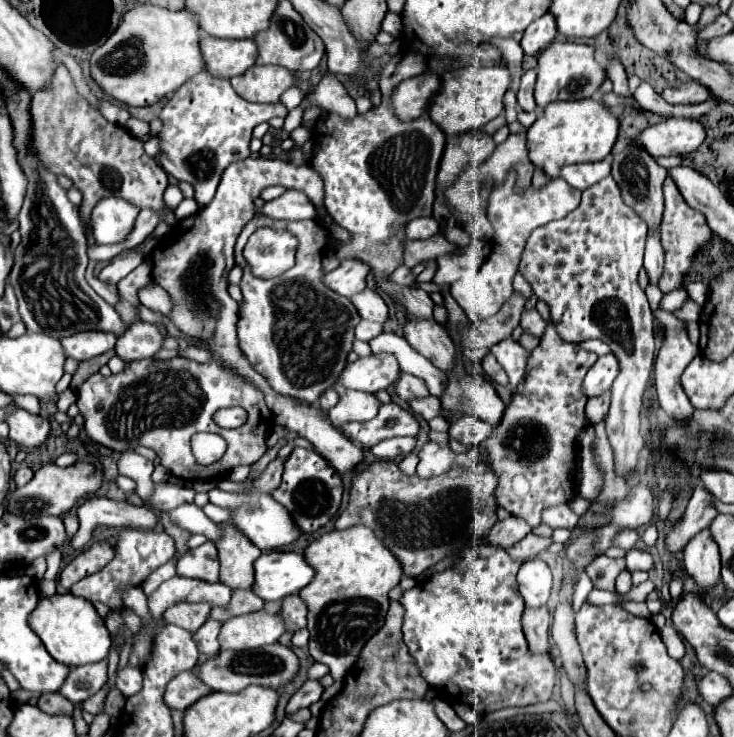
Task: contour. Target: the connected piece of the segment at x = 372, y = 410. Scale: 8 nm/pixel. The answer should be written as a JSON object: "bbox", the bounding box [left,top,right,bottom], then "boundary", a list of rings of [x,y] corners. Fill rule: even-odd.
{"bbox":[327,381,381,429],"boundary":[[[339,381],[333,387],[339,393],[339,403],[327,411],[327,417],[333,423],[333,427],[339,429],[341,425],[351,421],[369,421],[377,415],[381,403],[375,397],[375,393],[349,391],[341,387]]]}

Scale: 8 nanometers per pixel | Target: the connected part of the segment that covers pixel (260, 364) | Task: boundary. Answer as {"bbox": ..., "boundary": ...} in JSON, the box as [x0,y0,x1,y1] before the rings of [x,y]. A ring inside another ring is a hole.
{"bbox":[235,217,361,403],"boundary":[[[253,217],[241,231],[235,247],[235,261],[243,269],[243,303],[239,307],[237,339],[239,349],[251,367],[267,379],[267,383],[281,395],[301,399],[305,403],[317,403],[321,393],[329,389],[341,375],[347,353],[355,341],[355,327],[361,321],[351,299],[329,291],[321,283],[325,271],[321,267],[323,251],[321,243],[327,243],[329,229],[321,227],[319,221],[277,221],[277,219],[257,219]],[[281,225],[299,239],[297,263],[293,269],[285,271],[275,279],[257,279],[251,273],[249,263],[245,263],[243,247],[247,237],[259,227]]]}

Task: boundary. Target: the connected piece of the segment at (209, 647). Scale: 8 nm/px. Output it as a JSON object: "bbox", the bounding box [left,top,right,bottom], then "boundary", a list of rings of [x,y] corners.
{"bbox":[195,619,221,657],"boundary":[[[207,619],[199,631],[195,631],[195,643],[197,643],[197,649],[199,653],[207,655],[207,657],[213,657],[219,653],[219,641],[217,641],[217,635],[219,635],[219,629],[221,629],[221,623],[215,621],[215,619]]]}

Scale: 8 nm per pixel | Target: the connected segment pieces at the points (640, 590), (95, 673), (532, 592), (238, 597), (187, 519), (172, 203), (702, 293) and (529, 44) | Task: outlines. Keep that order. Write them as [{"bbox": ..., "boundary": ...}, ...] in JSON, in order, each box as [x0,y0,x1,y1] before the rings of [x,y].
[{"bbox":[629,581,655,601],"boundary":[[[645,581],[645,583],[641,583],[641,585],[631,589],[629,599],[633,599],[633,601],[645,601],[651,591],[655,591],[655,583],[653,581]]]},{"bbox":[61,661,107,703],"boundary":[[[107,661],[73,667],[67,681],[61,687],[61,695],[73,703],[83,703],[95,695],[107,683]]]},{"bbox":[517,559,551,607],"boundary":[[[527,559],[517,571],[519,593],[525,599],[525,605],[539,607],[547,603],[551,591],[551,571],[543,559]]]},{"bbox":[231,589,263,615],"boundary":[[[233,589],[231,595],[231,613],[241,615],[241,613],[253,613],[263,609],[263,599],[259,599],[253,591],[241,591]]]},{"bbox":[171,503,221,541],"boundary":[[[195,503],[191,505],[181,505],[177,509],[171,511],[171,519],[173,523],[177,523],[183,529],[189,529],[191,533],[205,533],[211,541],[217,541],[221,537],[221,529],[219,525],[215,525],[205,513],[203,509],[199,509]]]},{"bbox":[165,183,183,207],"boundary":[[[175,183],[167,185],[167,189],[165,189],[165,203],[169,207],[177,207],[181,201],[183,201],[183,193],[181,193],[179,185],[175,185]]]},{"bbox":[685,281,709,305],"boundary":[[[695,281],[695,283],[689,283],[689,285],[685,285],[685,289],[687,289],[687,295],[689,295],[689,297],[691,297],[695,303],[703,305],[703,303],[707,301],[709,289],[707,289],[707,285],[705,285],[705,283],[701,283],[701,281]]]},{"bbox":[521,13,557,55],"boundary":[[[547,13],[545,17],[537,19],[533,25],[527,27],[521,39],[521,47],[525,55],[537,55],[555,39],[555,35],[557,35],[557,27],[555,27],[553,15]]]}]

